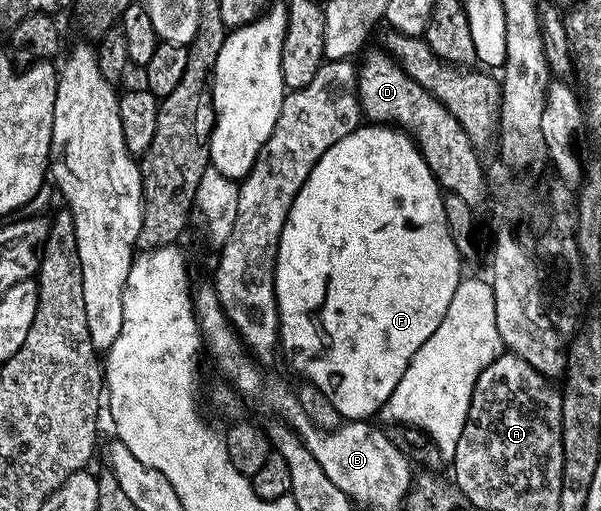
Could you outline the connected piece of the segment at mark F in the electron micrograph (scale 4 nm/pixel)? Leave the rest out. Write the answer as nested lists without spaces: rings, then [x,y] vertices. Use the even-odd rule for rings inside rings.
[[[370,123],[359,126],[351,134],[344,136],[335,146],[315,162],[307,182],[299,190],[291,210],[287,214],[287,222],[283,226],[283,234],[277,247],[277,269],[273,271],[273,281],[277,291],[277,305],[281,315],[281,348],[283,356],[289,359],[289,364],[297,372],[302,372],[308,383],[314,384],[339,410],[346,421],[369,420],[380,413],[385,407],[387,398],[395,390],[399,378],[407,370],[411,358],[435,334],[435,326],[443,322],[443,314],[447,314],[447,306],[451,306],[451,297],[463,278],[463,261],[457,253],[455,242],[451,242],[451,234],[447,230],[447,214],[445,213],[445,198],[443,189],[431,174],[427,162],[421,156],[413,139],[396,126]]]

